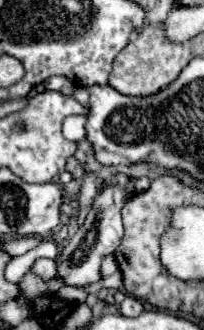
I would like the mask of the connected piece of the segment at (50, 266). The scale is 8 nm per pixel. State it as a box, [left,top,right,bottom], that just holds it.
[31,258,57,282]

